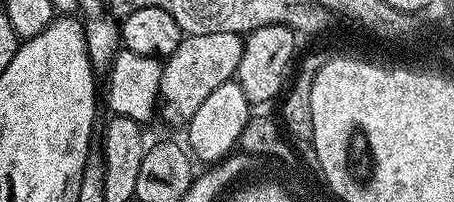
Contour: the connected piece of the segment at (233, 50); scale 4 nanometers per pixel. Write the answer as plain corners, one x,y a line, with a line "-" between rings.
229,32
212,35
185,36
178,51
174,51
163,62
160,71
160,101
162,113
172,125
187,126
188,120
206,103
206,95
211,95
222,83
233,80
238,62
242,60
244,37

